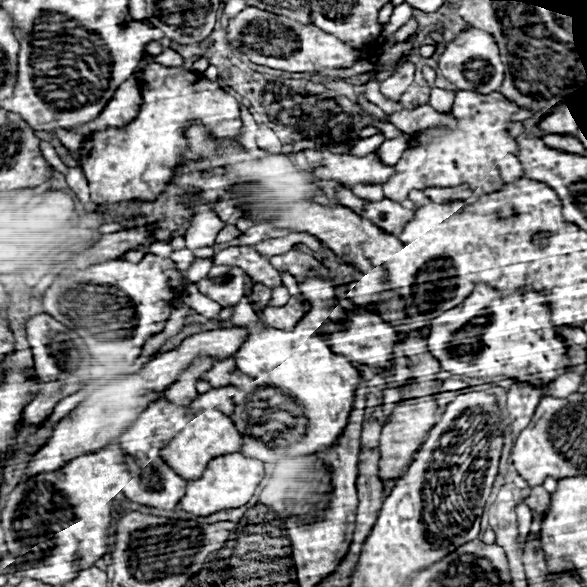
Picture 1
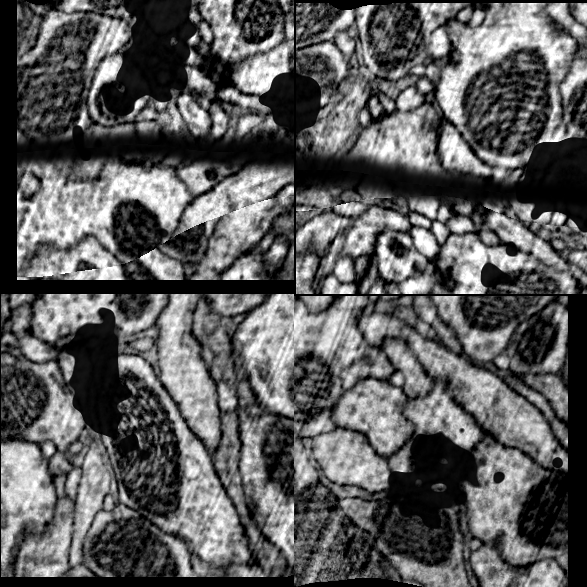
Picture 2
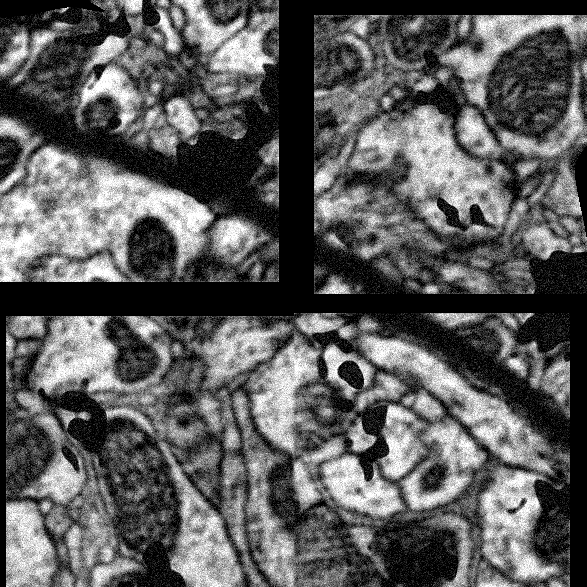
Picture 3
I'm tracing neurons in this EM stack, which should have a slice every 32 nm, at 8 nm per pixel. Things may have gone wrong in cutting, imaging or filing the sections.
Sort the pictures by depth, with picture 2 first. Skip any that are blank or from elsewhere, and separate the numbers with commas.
2, 1, 3

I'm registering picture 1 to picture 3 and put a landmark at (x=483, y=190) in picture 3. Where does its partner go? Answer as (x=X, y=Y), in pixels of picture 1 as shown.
(x=112, y=161)

